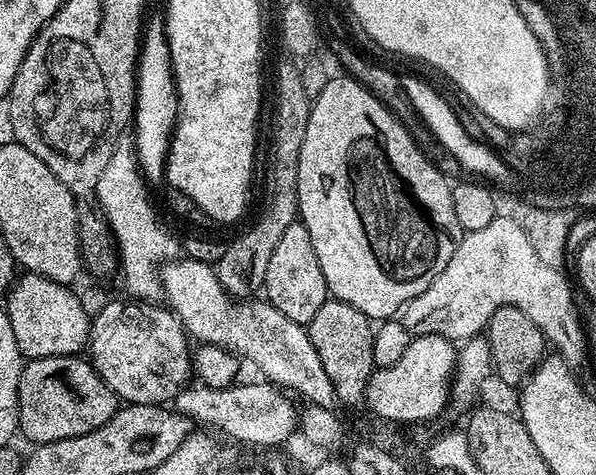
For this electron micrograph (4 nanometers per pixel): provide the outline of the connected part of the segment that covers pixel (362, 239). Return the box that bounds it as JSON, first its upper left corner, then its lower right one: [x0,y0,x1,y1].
[298,76,462,319]

